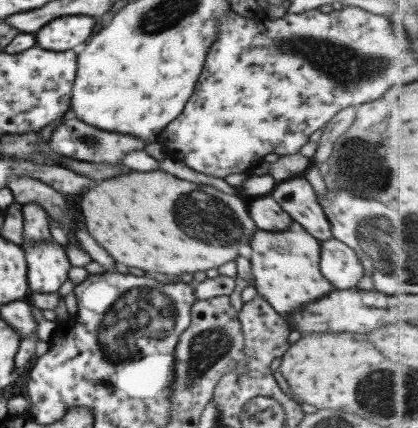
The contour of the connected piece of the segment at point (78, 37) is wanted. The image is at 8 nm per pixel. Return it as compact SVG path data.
M61 16L49 20L35 34L37 46L43 50L61 52L67 49L78 49L77 44L85 42L91 36L95 26L95 17Z

